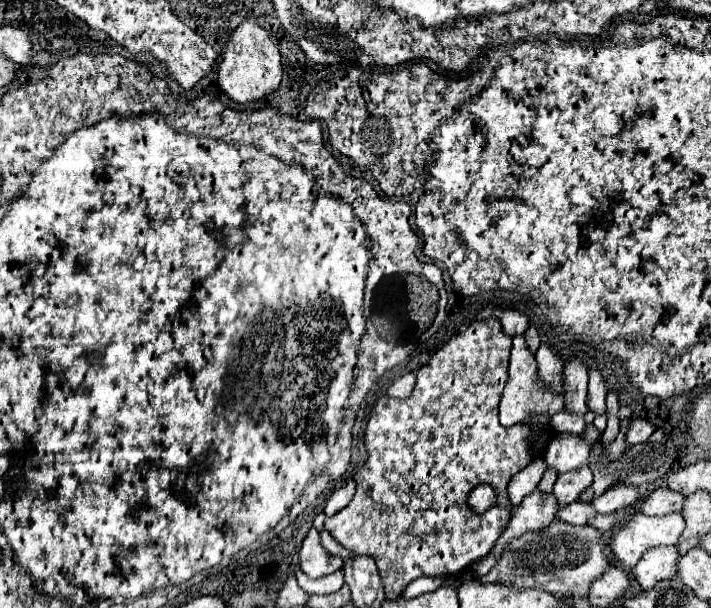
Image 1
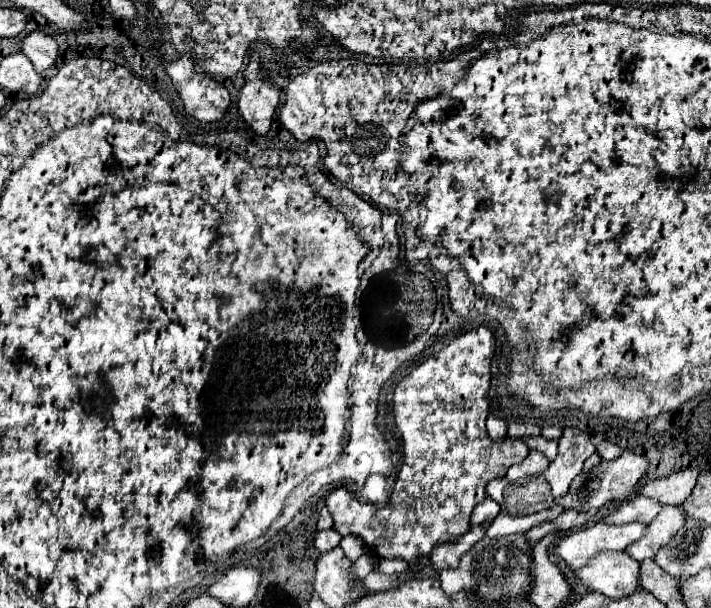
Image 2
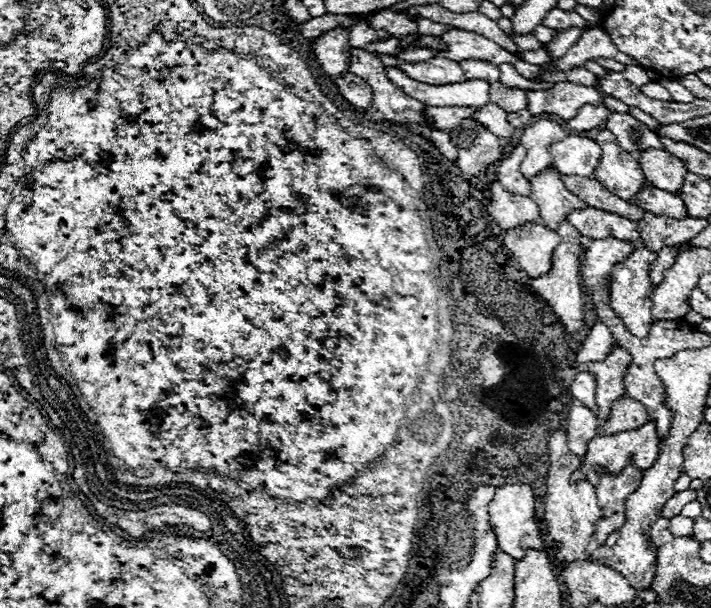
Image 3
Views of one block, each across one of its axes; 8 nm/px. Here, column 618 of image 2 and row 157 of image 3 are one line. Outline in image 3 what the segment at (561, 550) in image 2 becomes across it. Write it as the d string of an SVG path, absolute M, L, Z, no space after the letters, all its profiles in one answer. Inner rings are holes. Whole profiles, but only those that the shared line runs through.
M540 118L532 122L528 128L524 128L520 136L520 144L526 148L526 158L520 166L520 172L530 180L532 176L540 174L546 166L550 166L550 144L564 140L568 136L560 124L554 120Z

